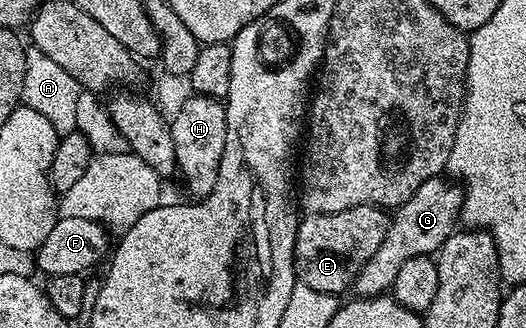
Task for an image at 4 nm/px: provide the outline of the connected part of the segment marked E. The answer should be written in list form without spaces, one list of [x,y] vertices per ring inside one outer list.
[[[355,206],[342,212],[301,217],[294,244],[298,281],[314,288],[314,292],[343,295],[343,290],[355,283],[366,260],[370,260],[370,256],[382,248],[382,240],[386,240],[389,225],[389,211],[378,206]]]

